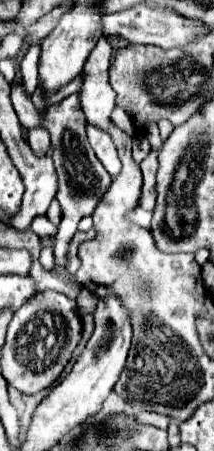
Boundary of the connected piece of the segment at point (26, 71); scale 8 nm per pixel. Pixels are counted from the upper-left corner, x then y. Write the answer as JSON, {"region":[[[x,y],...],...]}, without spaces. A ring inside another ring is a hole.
{"region":[[[30,46],[24,60],[22,60],[22,74],[24,74],[24,90],[26,96],[30,98],[38,86],[38,48],[40,46]]]}

